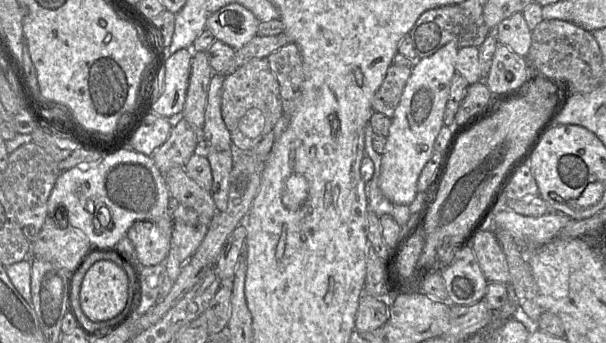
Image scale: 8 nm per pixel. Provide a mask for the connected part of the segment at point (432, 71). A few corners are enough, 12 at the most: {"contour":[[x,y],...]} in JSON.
{"contour":[[459,47],[415,60],[379,187],[409,206],[444,125]]}

